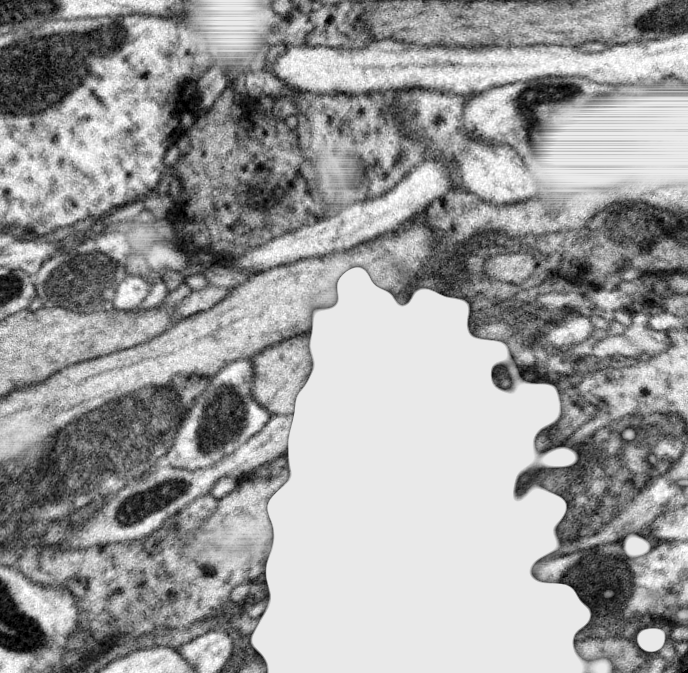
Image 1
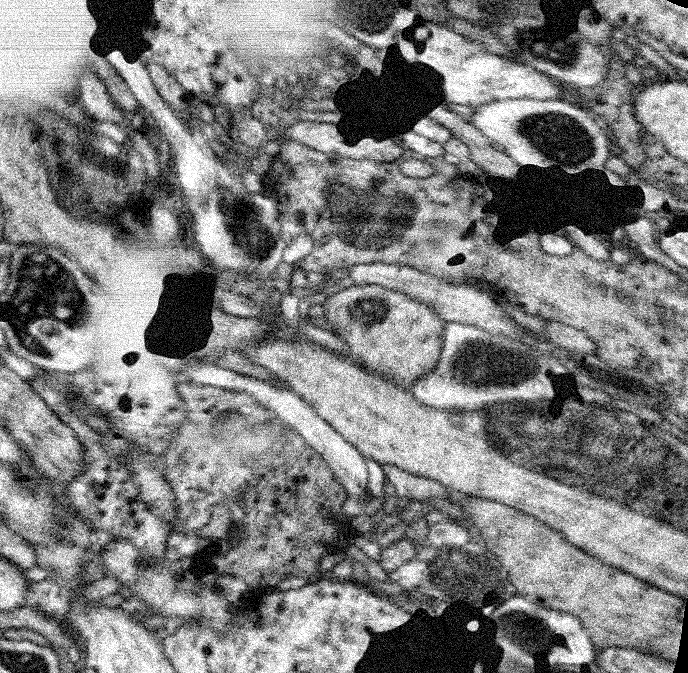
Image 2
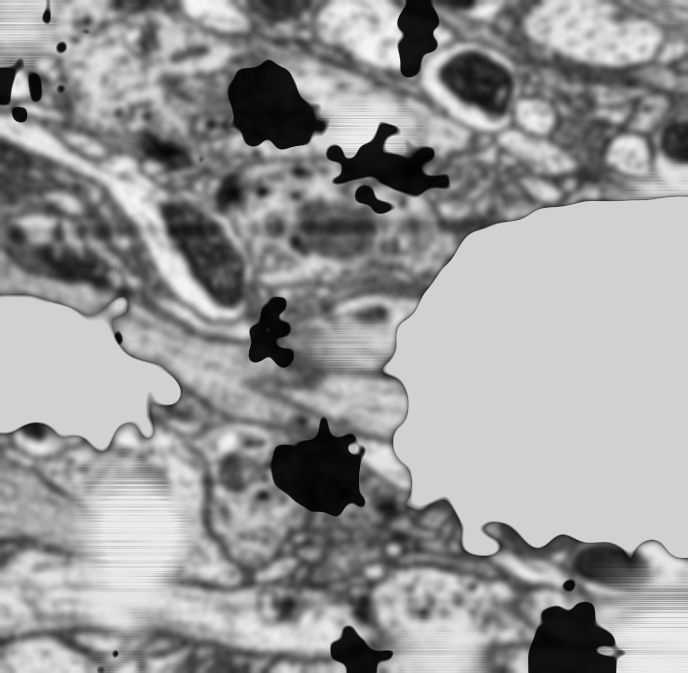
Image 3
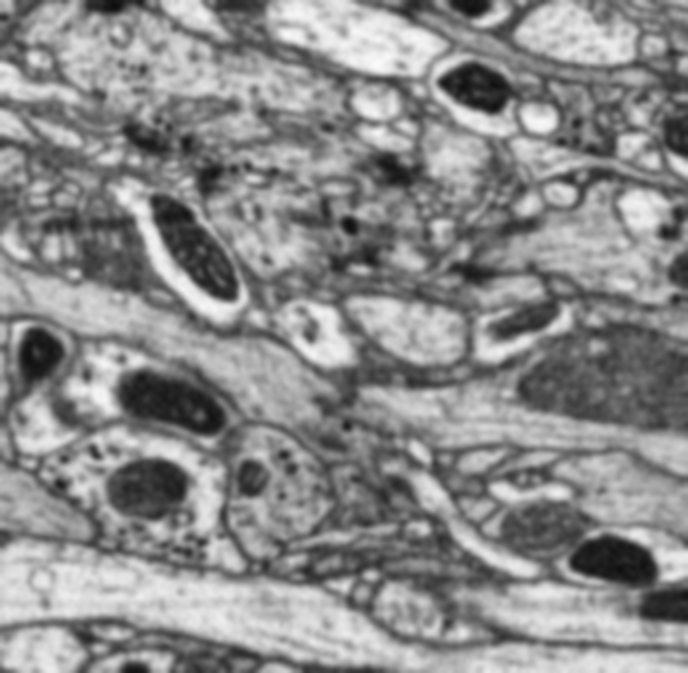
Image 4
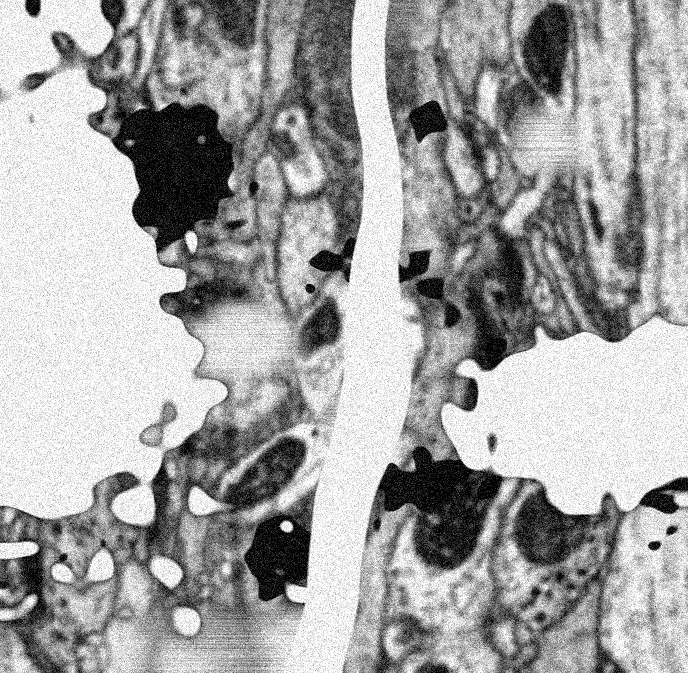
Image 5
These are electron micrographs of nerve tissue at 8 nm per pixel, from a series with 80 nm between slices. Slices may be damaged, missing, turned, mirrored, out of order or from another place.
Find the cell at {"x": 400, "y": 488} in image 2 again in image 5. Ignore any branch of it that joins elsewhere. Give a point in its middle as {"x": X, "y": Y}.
{"x": 464, "y": 161}

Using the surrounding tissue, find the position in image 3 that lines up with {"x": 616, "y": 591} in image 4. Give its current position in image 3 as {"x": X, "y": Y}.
{"x": 611, "y": 596}

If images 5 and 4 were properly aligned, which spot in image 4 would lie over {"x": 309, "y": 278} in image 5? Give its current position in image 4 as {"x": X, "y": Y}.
{"x": 396, "y": 327}

